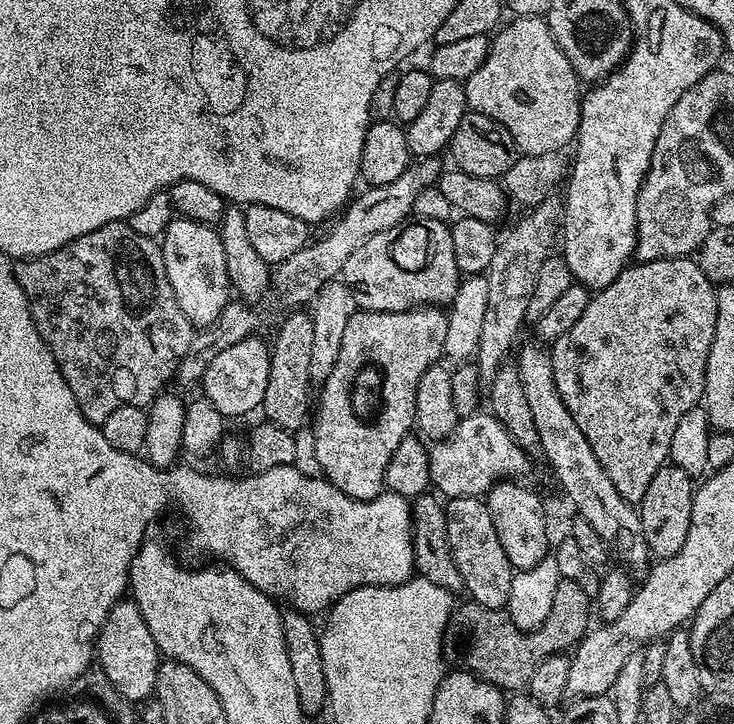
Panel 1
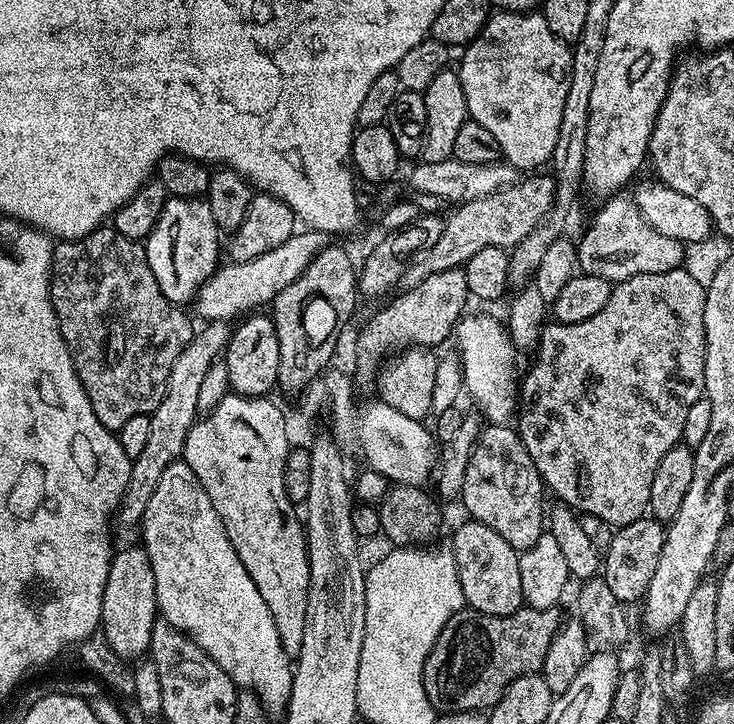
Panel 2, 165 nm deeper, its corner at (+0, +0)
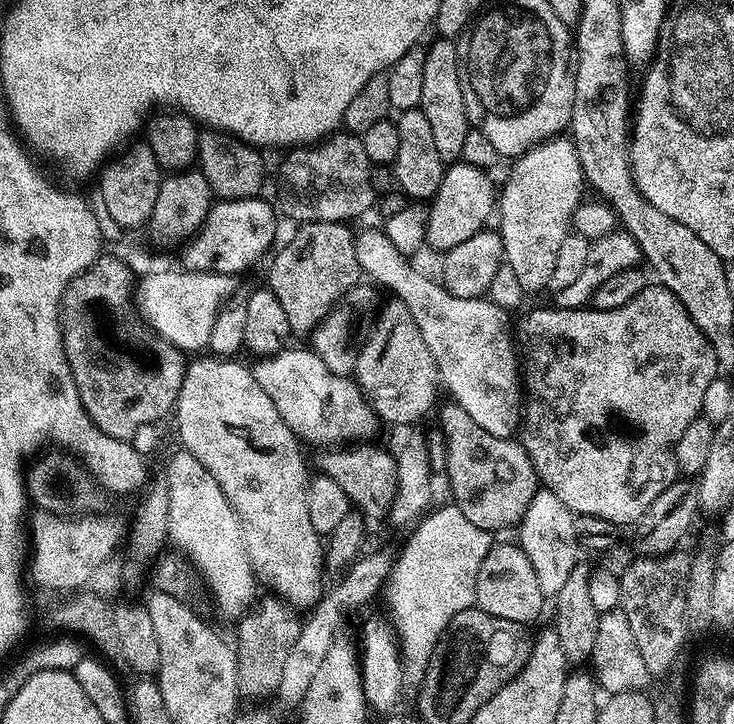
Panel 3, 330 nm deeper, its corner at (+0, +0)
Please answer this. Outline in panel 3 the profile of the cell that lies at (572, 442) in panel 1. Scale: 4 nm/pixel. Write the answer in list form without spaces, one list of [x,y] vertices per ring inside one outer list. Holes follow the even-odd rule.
[[[568,138],[543,140],[521,156],[515,157],[513,164],[516,165],[509,170],[504,189],[501,192],[499,189],[498,192],[498,216],[500,212],[498,231],[504,251],[502,260],[510,266],[510,270],[518,278],[518,286],[522,286],[525,293],[540,291],[543,293],[550,282],[550,274],[554,270],[554,258],[558,256],[562,238],[570,234],[574,210],[585,199],[586,181],[582,174],[582,166],[578,162],[578,150]]]

